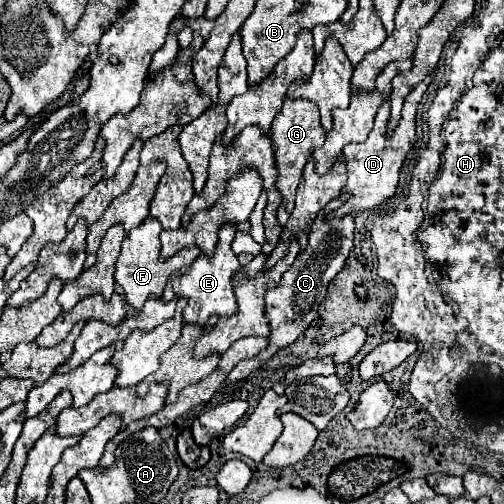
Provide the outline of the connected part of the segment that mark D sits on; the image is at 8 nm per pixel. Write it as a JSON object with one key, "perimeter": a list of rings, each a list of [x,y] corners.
{"perimeter":[[[426,77],[424,81],[420,81],[410,95],[404,101],[404,109],[402,109],[402,119],[400,125],[396,127],[396,131],[392,133],[390,139],[386,139],[386,119],[390,117],[390,103],[384,101],[382,107],[376,113],[376,121],[374,121],[374,129],[370,131],[368,139],[364,143],[350,143],[344,147],[344,157],[346,157],[346,167],[348,167],[348,185],[342,189],[342,193],[348,193],[348,201],[344,201],[344,205],[340,209],[336,209],[332,213],[332,217],[344,219],[346,215],[356,215],[360,211],[366,209],[374,209],[380,207],[382,203],[386,203],[394,193],[396,193],[396,185],[398,185],[398,173],[400,167],[406,159],[406,153],[412,149],[412,145],[416,143],[416,107],[424,95],[424,91],[430,85],[430,77]]]}

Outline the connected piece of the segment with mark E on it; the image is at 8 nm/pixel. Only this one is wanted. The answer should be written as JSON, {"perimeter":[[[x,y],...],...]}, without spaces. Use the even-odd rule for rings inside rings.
{"perimeter":[[[224,225],[218,233],[218,243],[216,243],[216,251],[212,257],[200,255],[188,269],[178,271],[174,277],[170,277],[164,293],[162,293],[162,301],[172,301],[172,299],[188,299],[188,305],[184,307],[184,323],[198,323],[198,325],[206,325],[210,321],[210,317],[232,317],[236,313],[236,297],[234,297],[234,287],[232,287],[232,273],[240,267],[234,251],[232,251],[232,239],[236,235],[236,225]]]}

